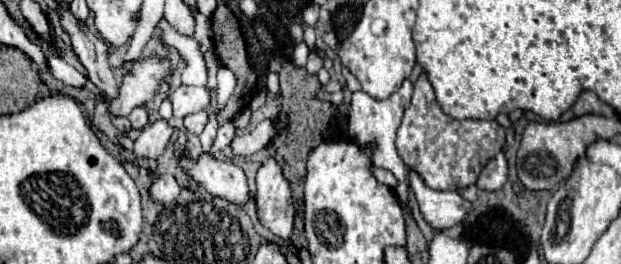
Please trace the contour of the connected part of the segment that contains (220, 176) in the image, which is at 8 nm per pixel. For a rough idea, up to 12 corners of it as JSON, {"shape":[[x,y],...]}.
{"shape":[[210,154],[180,166],[210,194],[248,204],[244,170]]}

